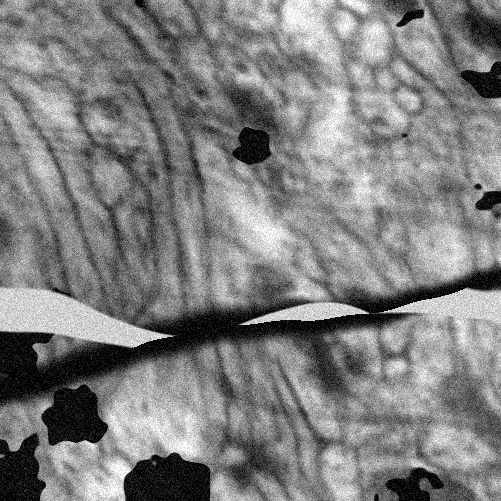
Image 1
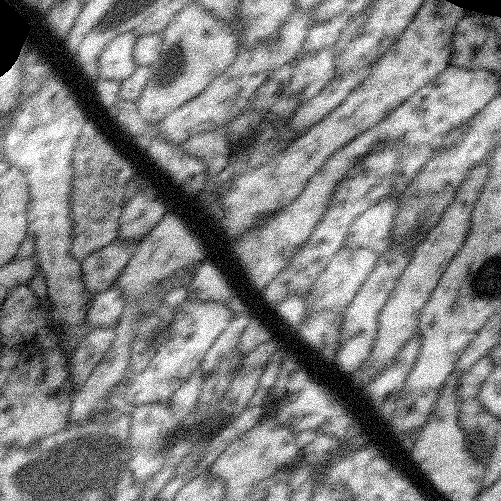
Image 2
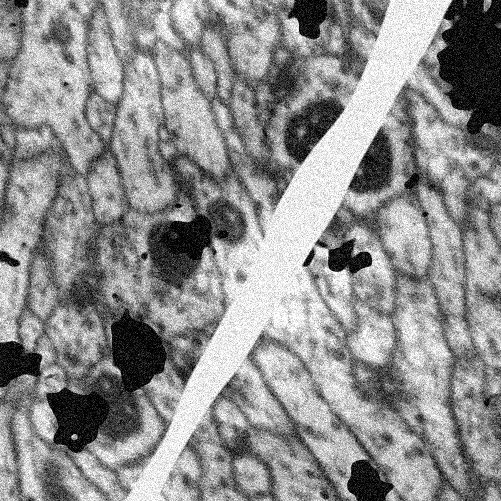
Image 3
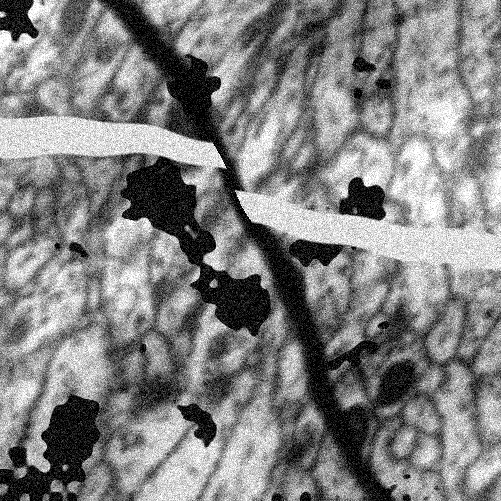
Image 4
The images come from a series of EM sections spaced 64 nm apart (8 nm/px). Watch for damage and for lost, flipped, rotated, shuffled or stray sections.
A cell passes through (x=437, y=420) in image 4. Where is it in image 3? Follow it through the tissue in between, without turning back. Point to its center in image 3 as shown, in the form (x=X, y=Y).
(x=52, y=384)

